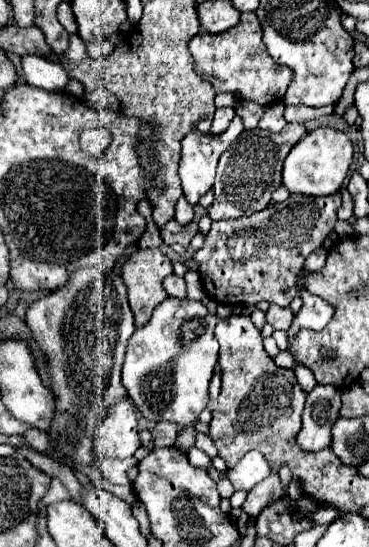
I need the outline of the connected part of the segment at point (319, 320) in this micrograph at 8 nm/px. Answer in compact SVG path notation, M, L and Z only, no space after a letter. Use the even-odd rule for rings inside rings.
M303 268L297 276L297 286L299 286L299 296L303 301L301 310L293 318L293 326L287 332L289 338L297 334L299 328L313 328L313 330L323 330L329 320L333 318L334 308L325 300L315 296L305 290L305 276L308 272Z

